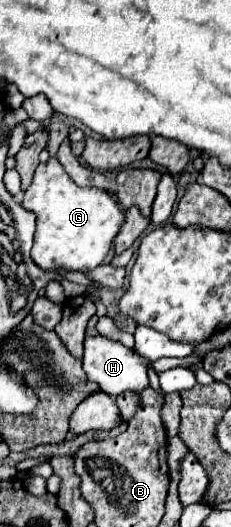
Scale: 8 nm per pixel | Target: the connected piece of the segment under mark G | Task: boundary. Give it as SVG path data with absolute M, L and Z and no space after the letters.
M51 158L47 164L39 164L31 186L25 190L21 206L37 216L31 260L45 272L89 272L97 268L111 250L113 238L125 220L119 204L113 200L113 194L101 188L77 186L57 158Z

